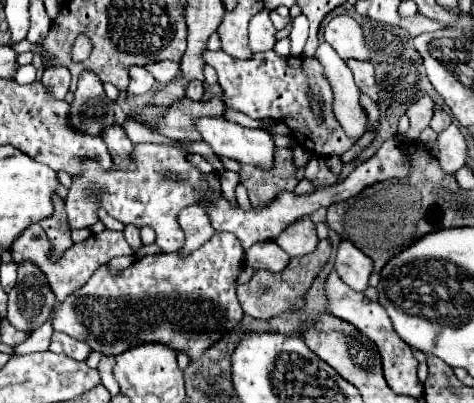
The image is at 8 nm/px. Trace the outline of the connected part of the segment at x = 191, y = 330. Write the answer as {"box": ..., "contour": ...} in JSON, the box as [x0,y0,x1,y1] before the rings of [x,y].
{"box":[53,232,245,360],"contour":[[[215,232],[209,242],[189,254],[161,252],[143,256],[135,260],[129,268],[125,268],[119,276],[111,276],[109,268],[103,266],[95,270],[95,274],[83,288],[79,288],[79,294],[71,294],[63,304],[53,310],[53,328],[69,334],[75,340],[87,342],[91,350],[105,356],[117,356],[139,344],[157,342],[173,348],[175,354],[185,352],[189,360],[197,360],[203,356],[205,350],[217,344],[223,334],[237,328],[245,316],[235,294],[237,278],[243,266],[245,252],[231,232]]]}

